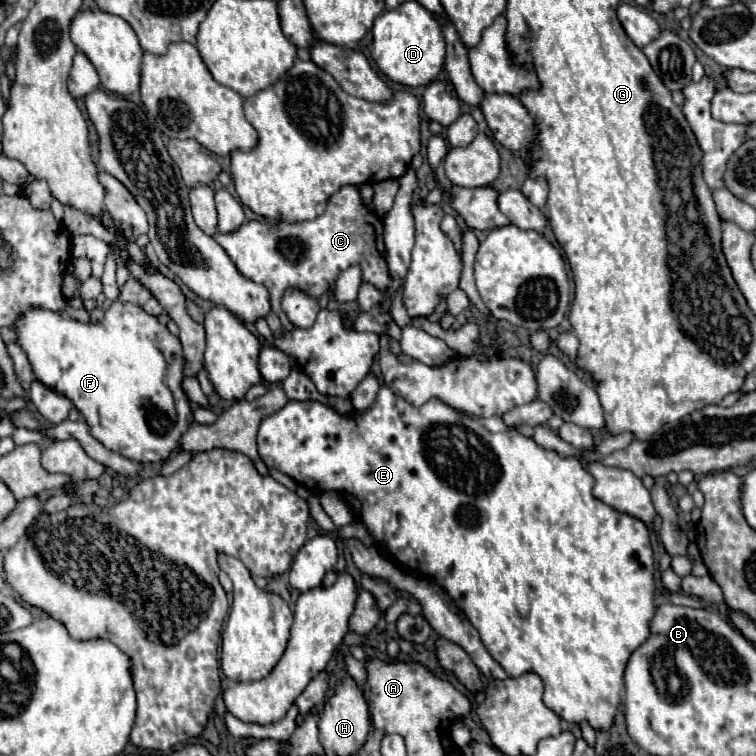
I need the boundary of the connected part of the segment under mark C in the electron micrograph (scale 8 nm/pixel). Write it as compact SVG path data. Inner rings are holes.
M346 185L330 195L324 213L312 221L246 221L232 233L214 233L214 239L224 247L246 279L268 289L272 311L280 317L284 327L286 317L280 309L280 297L286 287L306 287L308 295L320 299L336 277L354 263L360 263L364 269L364 281L370 281L376 287L386 287L389 274L383 230L383 220L362 205L358 187Z

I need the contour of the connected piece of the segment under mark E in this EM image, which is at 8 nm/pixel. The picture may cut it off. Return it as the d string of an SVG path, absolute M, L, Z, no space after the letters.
M384 383L380 385L376 401L364 413L356 411L350 415L340 415L332 407L318 401L290 401L278 413L262 419L258 431L258 453L268 467L290 475L294 481L308 487L310 491L338 491L354 512L360 513L360 519L368 525L374 541L380 545L384 543L398 565L406 567L408 571L422 571L422 575L434 577L434 581L448 591L454 603L464 611L464 615L482 635L484 647L510 677L518 677L524 671L534 671L542 677L546 687L544 703L556 715L560 715L568 723L588 721L594 729L610 727L624 691L622 675L628 657L646 641L646 635L650 635L646 623L650 623L650 615L654 615L654 559L646 525L640 519L618 513L610 505L596 499L590 491L592 475L582 467L578 459L560 457L556 451L536 445L534 439L524 437L514 427L508 427L498 415L488 419L462 415L462 411L452 409L440 399L432 399L420 407L414 407L398 397Z

